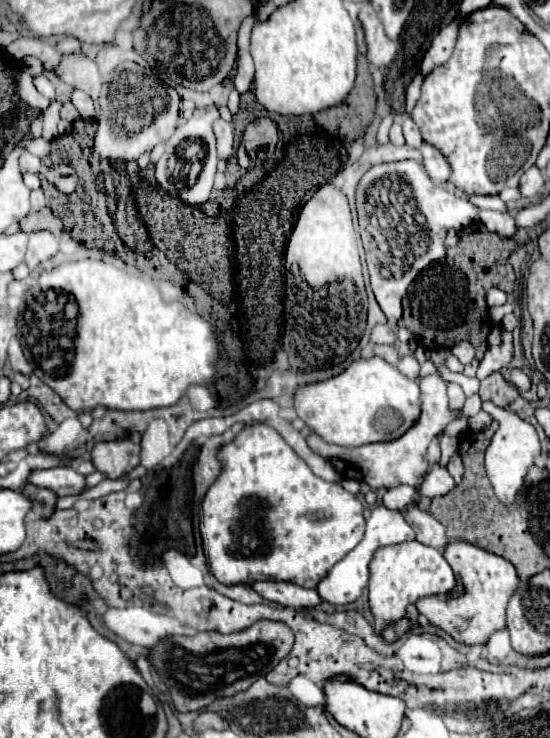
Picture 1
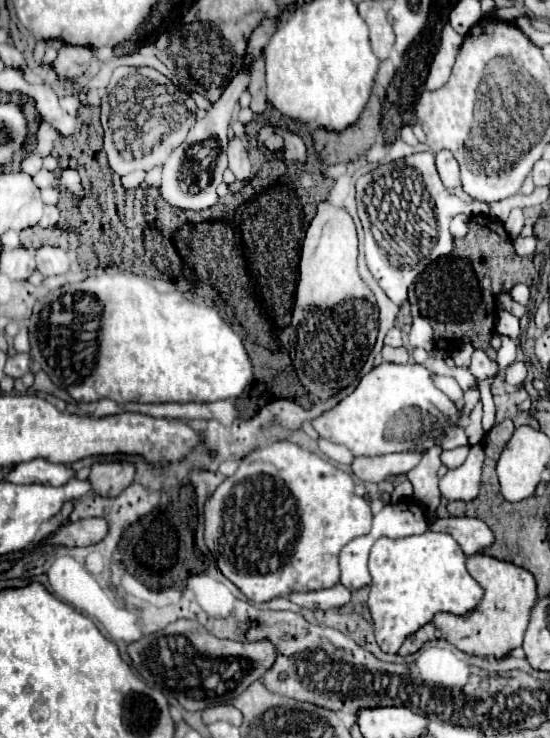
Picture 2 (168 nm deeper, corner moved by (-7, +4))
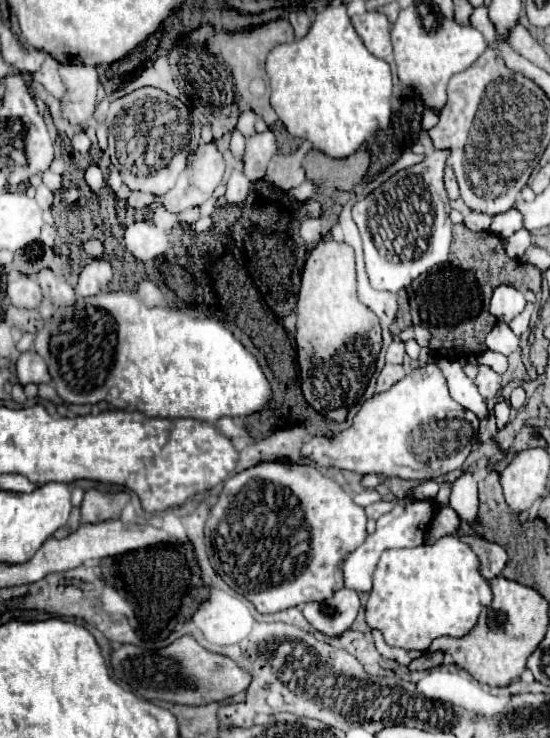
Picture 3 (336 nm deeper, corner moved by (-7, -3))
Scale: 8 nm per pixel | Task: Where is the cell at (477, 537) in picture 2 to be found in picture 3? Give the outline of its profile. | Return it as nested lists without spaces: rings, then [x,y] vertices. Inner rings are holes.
[[[461,537],[461,541],[471,545],[473,551],[479,555],[479,559],[481,559],[481,575],[487,581],[501,575],[501,571],[507,565],[507,553],[505,553],[505,549],[501,545],[485,541],[485,539],[477,539],[477,537]]]

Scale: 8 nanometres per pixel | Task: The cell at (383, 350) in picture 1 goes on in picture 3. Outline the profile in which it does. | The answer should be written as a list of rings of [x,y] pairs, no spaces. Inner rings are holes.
[[[387,363],[387,365],[383,367],[383,371],[379,373],[379,379],[377,379],[377,393],[387,391],[391,385],[395,385],[397,381],[401,381],[403,377],[405,377],[403,365],[391,365],[391,363]]]

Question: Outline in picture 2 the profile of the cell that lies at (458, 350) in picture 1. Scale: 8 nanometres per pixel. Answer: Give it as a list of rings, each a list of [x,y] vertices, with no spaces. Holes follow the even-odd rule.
[[[475,350],[473,352],[473,358],[471,358],[471,374],[475,376],[475,378],[487,378],[487,376],[497,376],[497,364],[495,362],[491,362],[489,358],[487,358],[487,354],[483,352],[483,350]]]

